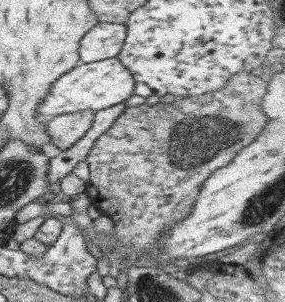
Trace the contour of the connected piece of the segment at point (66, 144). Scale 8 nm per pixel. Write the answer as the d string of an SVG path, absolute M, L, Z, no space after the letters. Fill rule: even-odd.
M91 110L77 111L75 113L61 114L55 116L46 123L47 136L50 144L67 150L77 142L91 127L95 112Z

